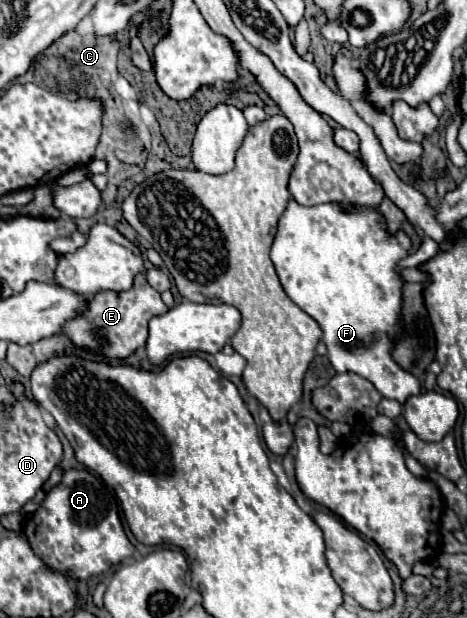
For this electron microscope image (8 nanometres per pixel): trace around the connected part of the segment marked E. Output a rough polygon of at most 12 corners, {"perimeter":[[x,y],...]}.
{"perimeter":[[136,276],[126,292],[94,294],[64,332],[104,358],[126,358],[168,310]]}

